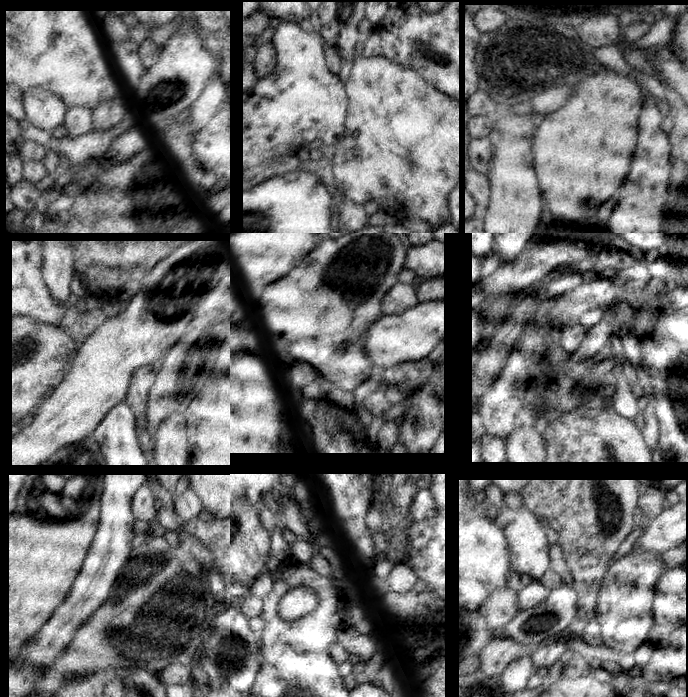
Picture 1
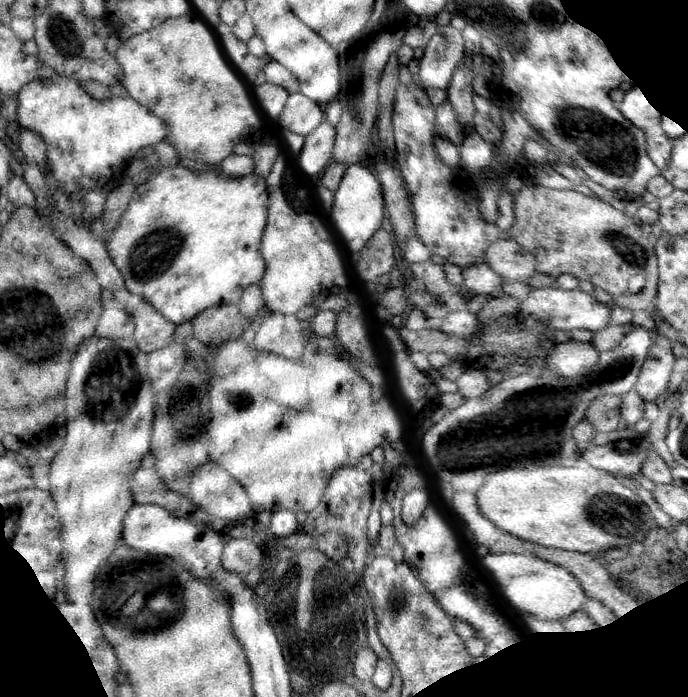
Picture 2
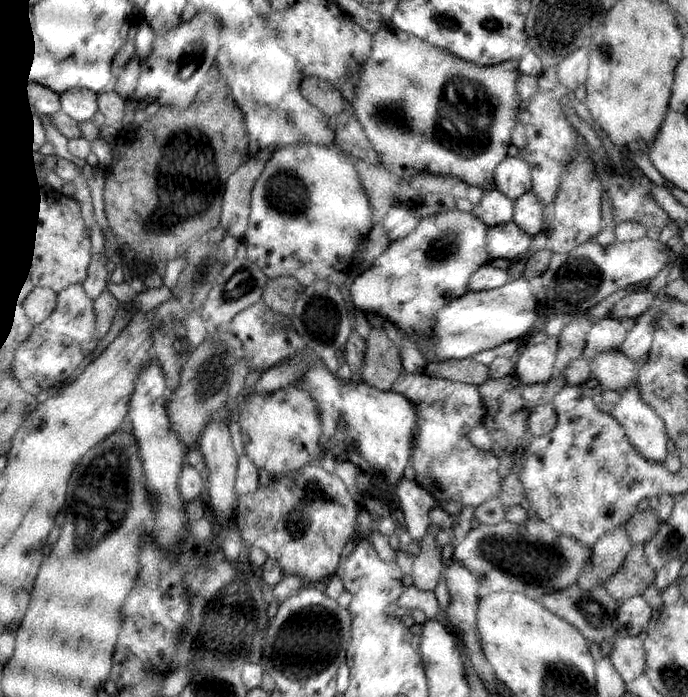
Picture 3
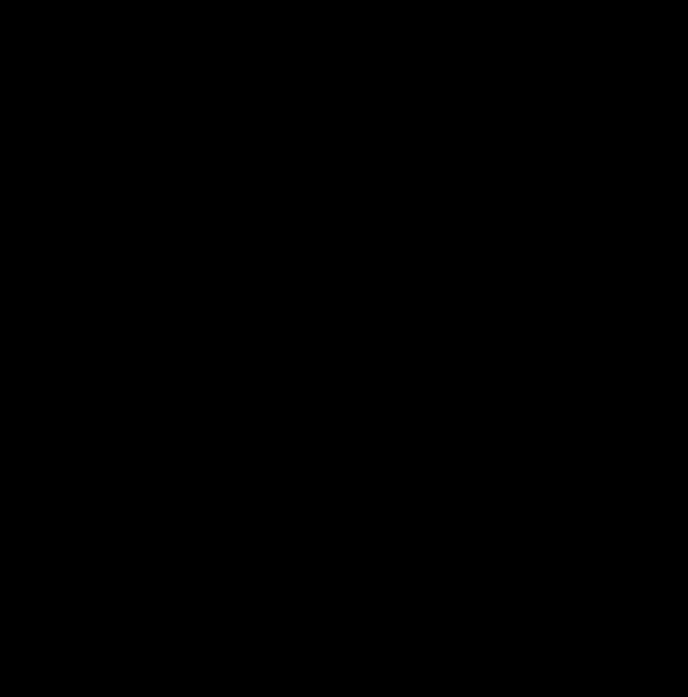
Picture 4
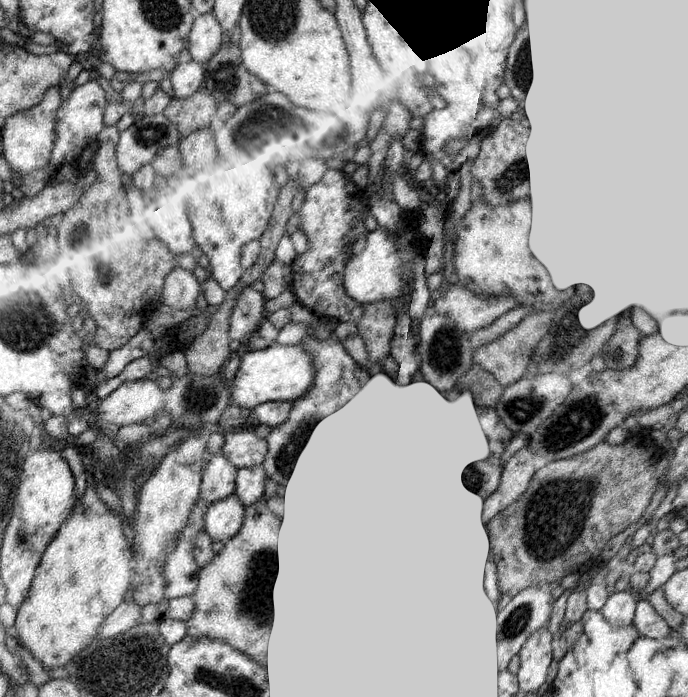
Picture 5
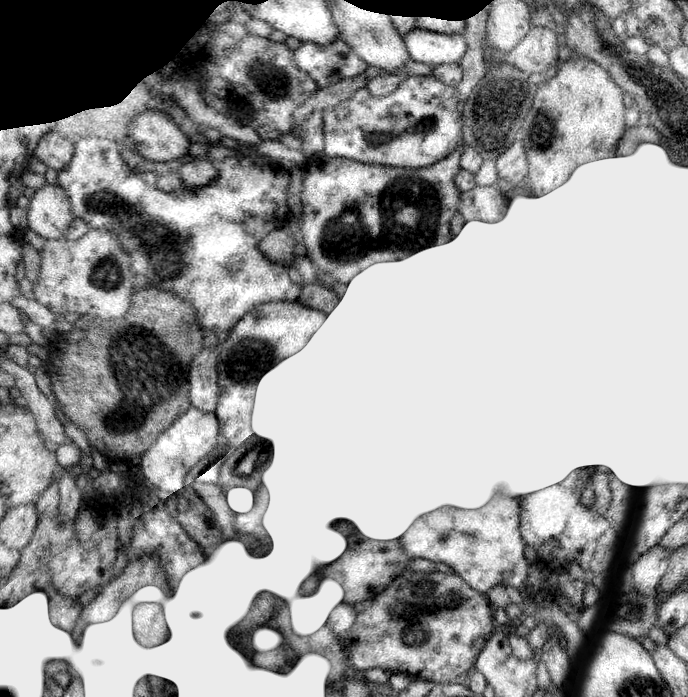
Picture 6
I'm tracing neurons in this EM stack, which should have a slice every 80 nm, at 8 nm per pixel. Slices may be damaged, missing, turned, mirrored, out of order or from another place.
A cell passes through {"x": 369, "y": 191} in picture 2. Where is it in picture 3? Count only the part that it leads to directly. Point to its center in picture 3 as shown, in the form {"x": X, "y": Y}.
{"x": 481, "y": 320}

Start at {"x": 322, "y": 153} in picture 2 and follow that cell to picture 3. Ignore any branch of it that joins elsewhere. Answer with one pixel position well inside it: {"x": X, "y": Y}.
{"x": 506, "y": 240}

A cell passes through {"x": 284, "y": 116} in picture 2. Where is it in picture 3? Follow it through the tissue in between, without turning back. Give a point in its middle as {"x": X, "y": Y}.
{"x": 529, "y": 214}

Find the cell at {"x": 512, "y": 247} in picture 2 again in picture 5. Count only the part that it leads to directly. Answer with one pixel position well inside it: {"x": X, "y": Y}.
{"x": 182, "y": 290}

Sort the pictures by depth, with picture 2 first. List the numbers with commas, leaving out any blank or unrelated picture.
2, 1, 5, 3, 6

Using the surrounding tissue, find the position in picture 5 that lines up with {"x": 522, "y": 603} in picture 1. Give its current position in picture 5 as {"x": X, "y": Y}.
{"x": 170, "y": 161}

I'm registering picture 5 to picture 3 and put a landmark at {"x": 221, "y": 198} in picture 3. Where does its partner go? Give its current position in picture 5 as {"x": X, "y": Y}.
{"x": 530, "y": 485}

